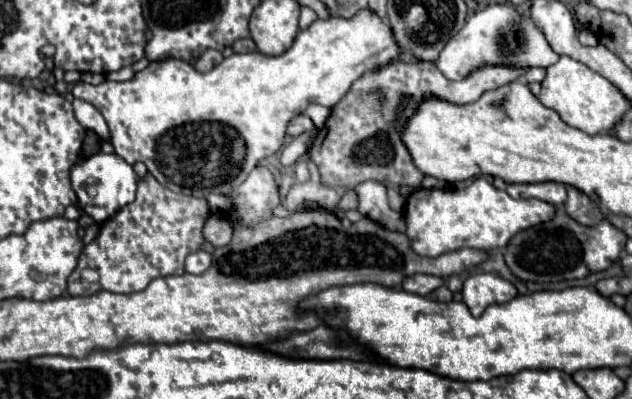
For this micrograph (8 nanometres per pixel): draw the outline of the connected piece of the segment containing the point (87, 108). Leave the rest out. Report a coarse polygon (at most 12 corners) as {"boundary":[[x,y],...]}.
{"boundary":[[74,98],[74,114],[84,128],[104,140],[108,136],[102,114],[90,102]]}

